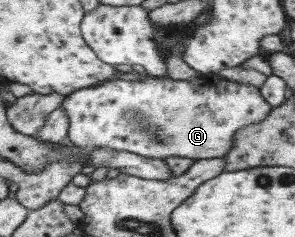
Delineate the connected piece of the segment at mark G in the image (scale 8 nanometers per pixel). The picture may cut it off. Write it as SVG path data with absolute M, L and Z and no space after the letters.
M215 73L200 74L189 80L146 77L140 81L126 81L112 78L100 85L73 91L63 98L59 106L68 118L66 138L73 145L104 147L154 159L180 156L195 161L222 158L232 145L234 132L260 122L272 109L268 102L264 102L256 86L229 82Z

